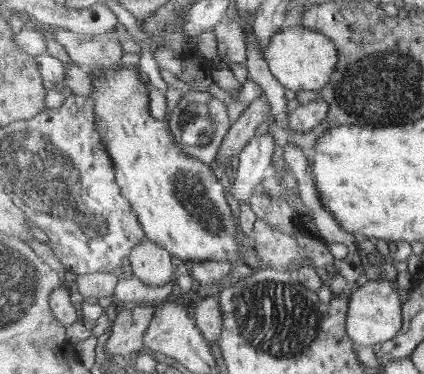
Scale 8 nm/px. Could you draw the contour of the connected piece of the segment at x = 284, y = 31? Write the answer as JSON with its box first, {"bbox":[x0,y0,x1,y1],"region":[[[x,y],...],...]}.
{"bbox":[264,26,339,93],"region":[[[303,26],[281,27],[264,51],[272,74],[287,88],[319,93],[330,81],[339,63],[336,43],[327,35]]]}

